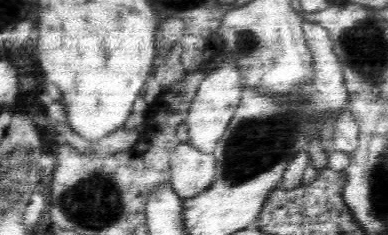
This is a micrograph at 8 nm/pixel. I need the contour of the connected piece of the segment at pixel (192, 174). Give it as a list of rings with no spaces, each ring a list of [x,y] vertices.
[[[180,141],[170,153],[170,170],[173,190],[181,199],[187,199],[212,184],[216,157]]]

